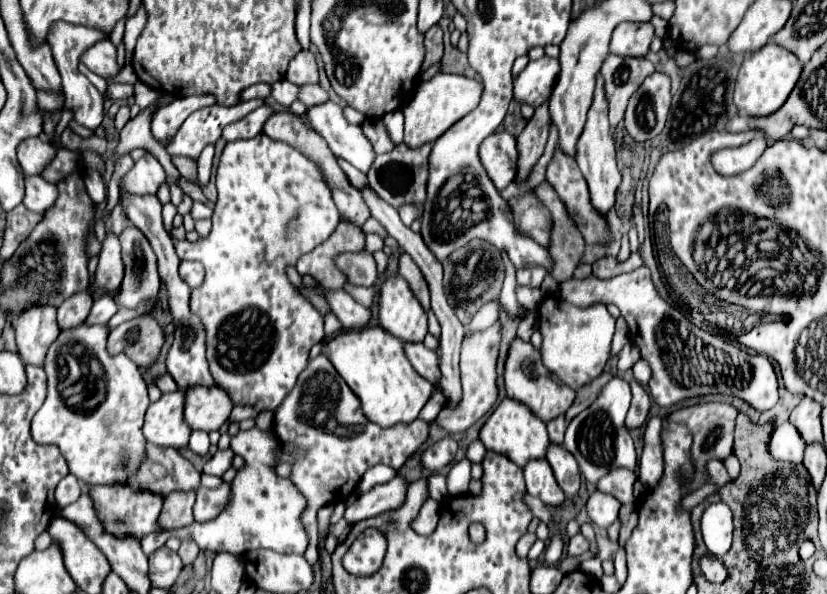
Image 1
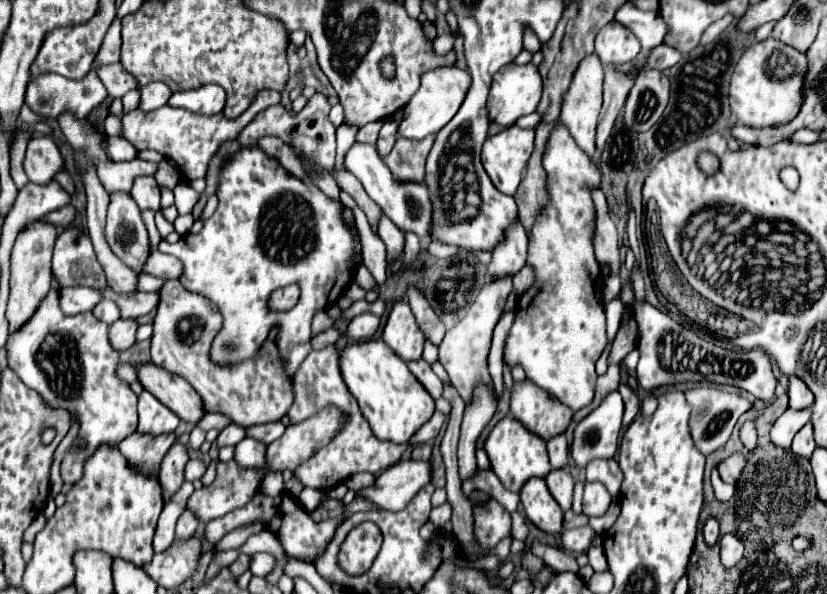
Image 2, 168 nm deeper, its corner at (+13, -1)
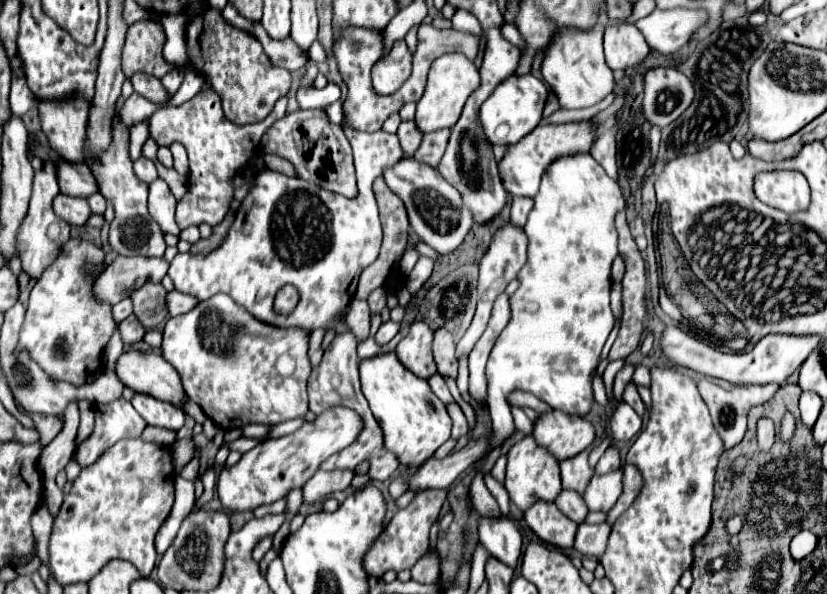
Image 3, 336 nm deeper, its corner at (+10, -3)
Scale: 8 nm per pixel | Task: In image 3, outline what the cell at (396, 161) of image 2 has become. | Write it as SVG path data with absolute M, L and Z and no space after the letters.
M439 129L439 131L427 133L427 135L423 137L421 147L419 147L417 153L413 155L413 159L421 161L421 163L427 163L427 165L431 165L431 167L437 167L437 163L441 161L443 153L445 153L449 135L451 135L451 129Z

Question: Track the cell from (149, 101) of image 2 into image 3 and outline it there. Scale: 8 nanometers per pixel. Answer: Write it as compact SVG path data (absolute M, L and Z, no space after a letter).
M173 69L173 71L169 71L161 81L163 81L165 89L173 95L173 93L177 93L177 89L179 89L179 85L181 85L181 81L183 81L183 71L181 71L181 69Z

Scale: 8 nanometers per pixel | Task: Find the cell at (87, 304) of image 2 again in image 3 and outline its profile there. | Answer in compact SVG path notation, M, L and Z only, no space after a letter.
M119 255L97 279L95 283L95 295L99 301L105 303L119 303L125 299L135 283L141 287L145 281L161 283L161 279L167 275L169 263L161 259L151 257L123 257Z

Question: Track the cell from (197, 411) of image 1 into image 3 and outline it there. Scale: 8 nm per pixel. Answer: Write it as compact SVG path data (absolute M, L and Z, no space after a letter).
M127 351L117 359L115 371L121 383L137 393L147 393L177 407L187 399L177 371L163 359L163 355Z

